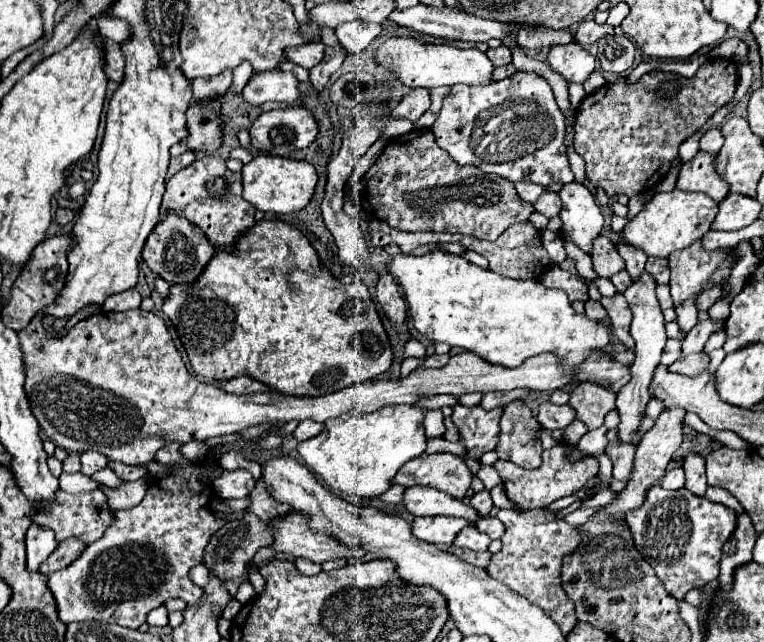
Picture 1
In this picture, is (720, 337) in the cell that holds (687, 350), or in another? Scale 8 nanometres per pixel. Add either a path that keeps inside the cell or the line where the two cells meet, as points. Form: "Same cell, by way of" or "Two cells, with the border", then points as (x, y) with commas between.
Two cells, with the border (703, 351), (704, 345), (707, 343), (707, 340), (710, 338), (710, 335), (713, 332), (715, 332), (715, 330), (723, 328)

